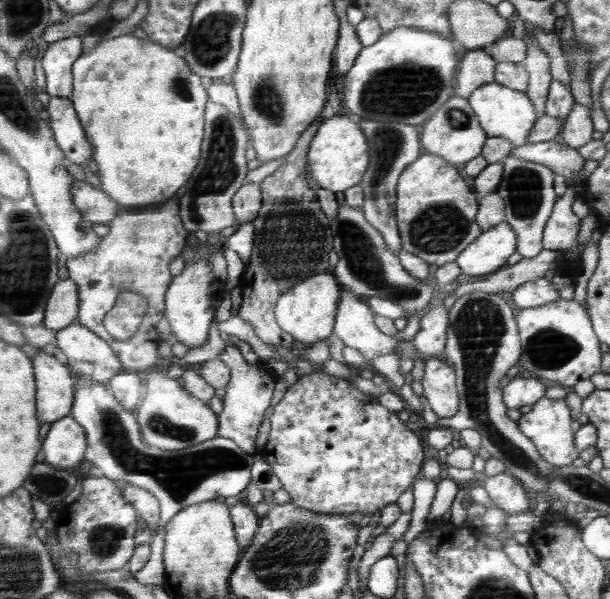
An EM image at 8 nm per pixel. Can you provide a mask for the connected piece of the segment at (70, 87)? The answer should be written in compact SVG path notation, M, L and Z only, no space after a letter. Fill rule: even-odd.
M73 36L51 44L43 58L48 89L52 97L71 98L75 90L74 66L83 57L83 37Z

